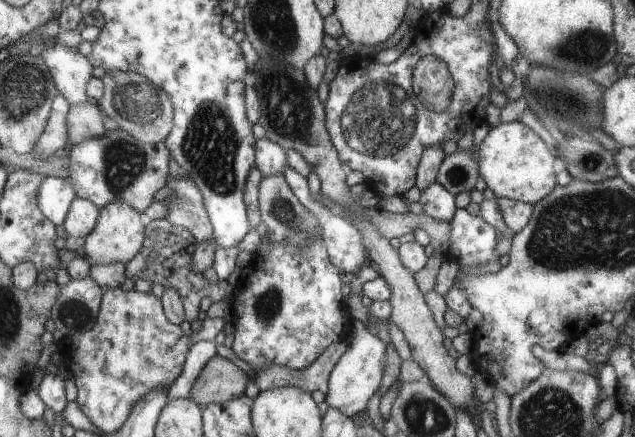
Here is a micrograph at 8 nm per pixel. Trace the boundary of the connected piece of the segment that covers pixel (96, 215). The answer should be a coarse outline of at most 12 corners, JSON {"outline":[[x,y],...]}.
{"outline":[[78,197],[65,219],[68,237],[85,238],[97,227],[101,210]]}

